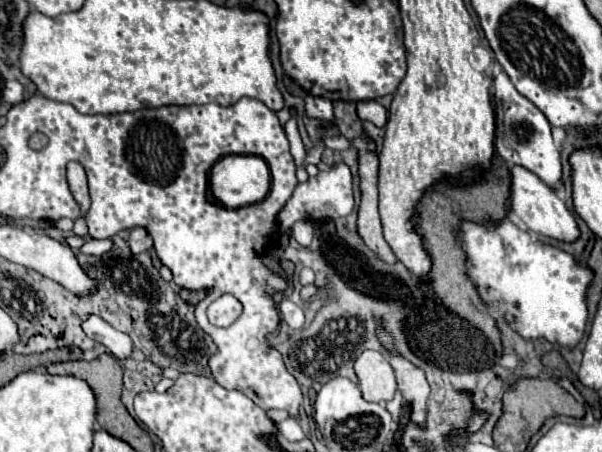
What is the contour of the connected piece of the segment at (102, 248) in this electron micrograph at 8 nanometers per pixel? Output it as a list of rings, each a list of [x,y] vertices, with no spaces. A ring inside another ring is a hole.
[[[90,238],[90,240],[86,240],[86,242],[82,244],[80,252],[82,252],[82,254],[92,254],[92,256],[102,256],[102,254],[108,252],[110,248],[112,248],[112,242],[110,242],[110,240],[94,240],[94,238]]]

